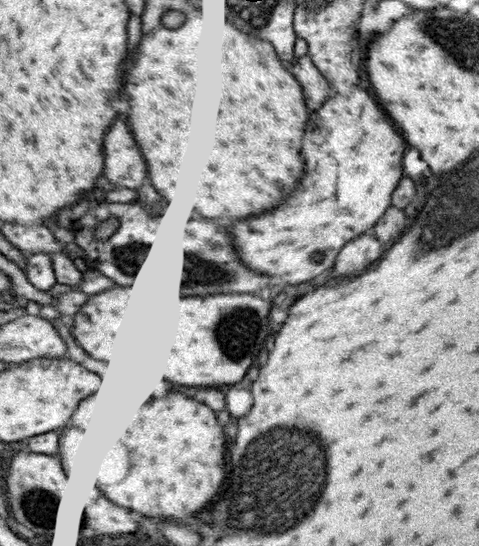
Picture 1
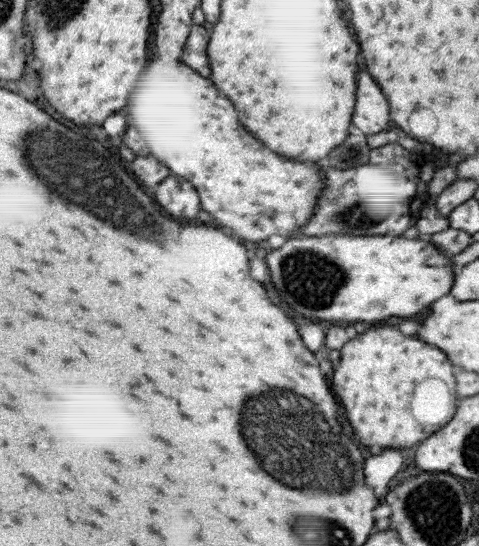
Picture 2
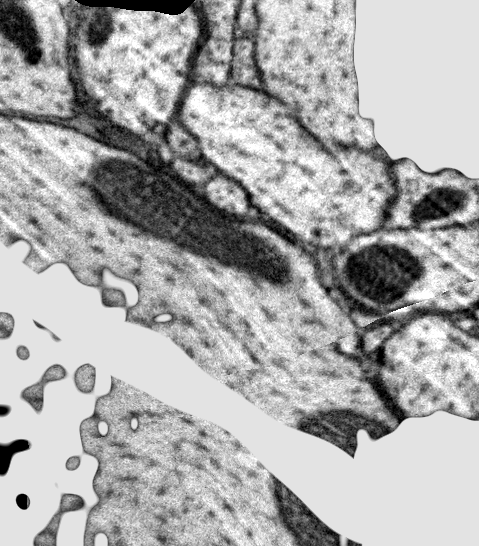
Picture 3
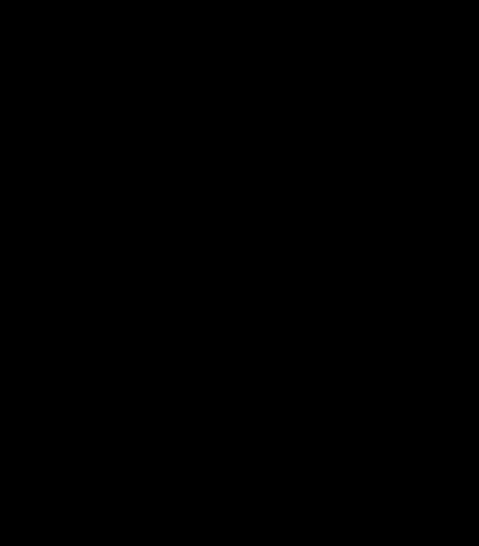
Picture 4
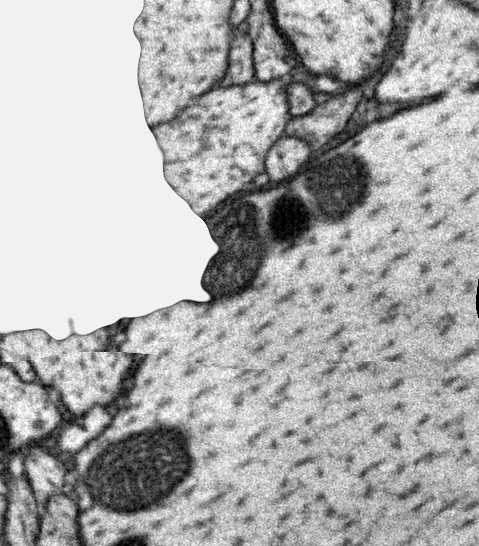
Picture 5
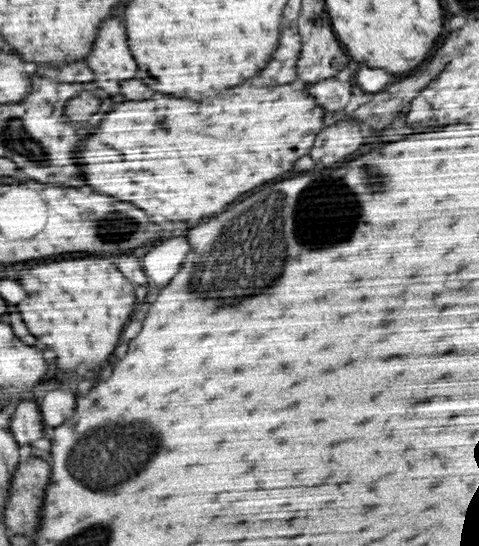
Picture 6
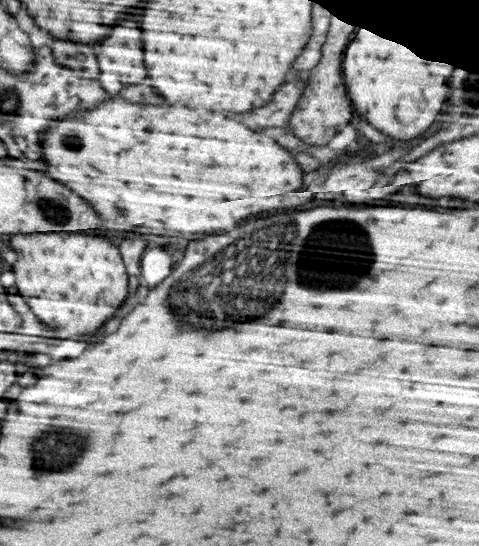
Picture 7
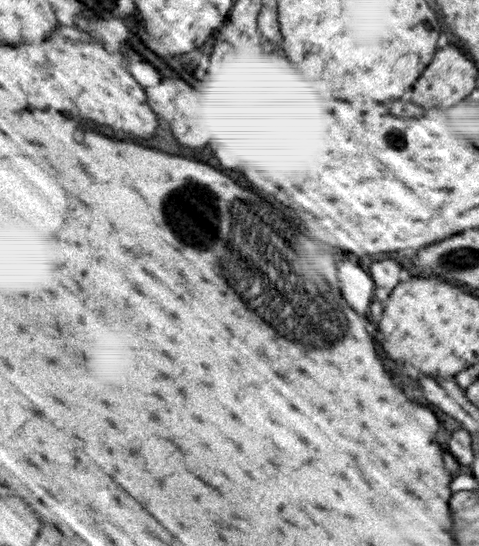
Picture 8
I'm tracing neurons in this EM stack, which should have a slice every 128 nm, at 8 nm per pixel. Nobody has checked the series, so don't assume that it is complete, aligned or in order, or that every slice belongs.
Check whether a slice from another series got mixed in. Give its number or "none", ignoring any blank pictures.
none

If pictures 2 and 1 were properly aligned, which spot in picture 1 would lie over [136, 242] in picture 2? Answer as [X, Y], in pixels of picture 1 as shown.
[401, 278]

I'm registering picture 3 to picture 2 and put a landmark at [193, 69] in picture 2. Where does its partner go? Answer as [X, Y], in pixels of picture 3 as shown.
[231, 81]

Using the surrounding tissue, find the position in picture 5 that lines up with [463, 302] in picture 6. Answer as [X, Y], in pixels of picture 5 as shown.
[431, 290]

